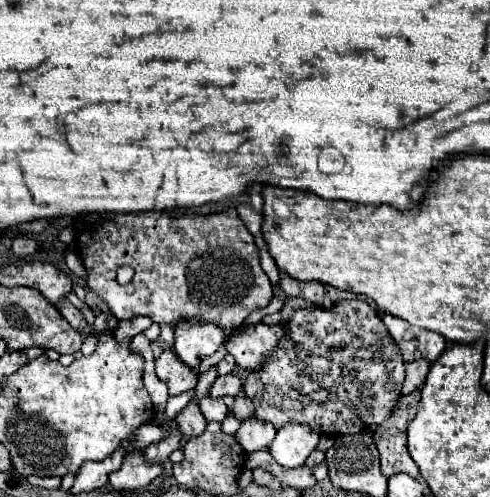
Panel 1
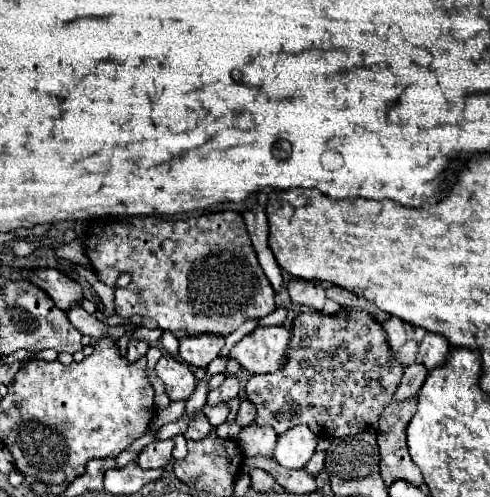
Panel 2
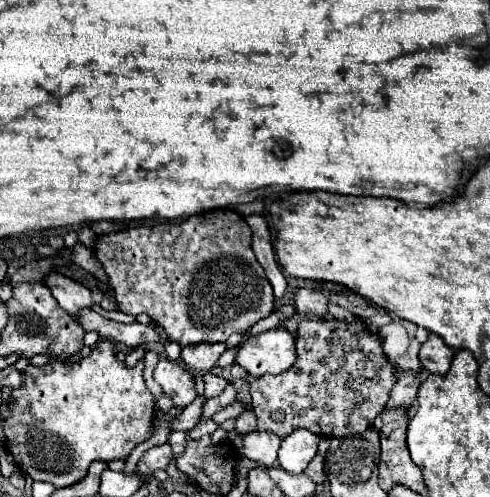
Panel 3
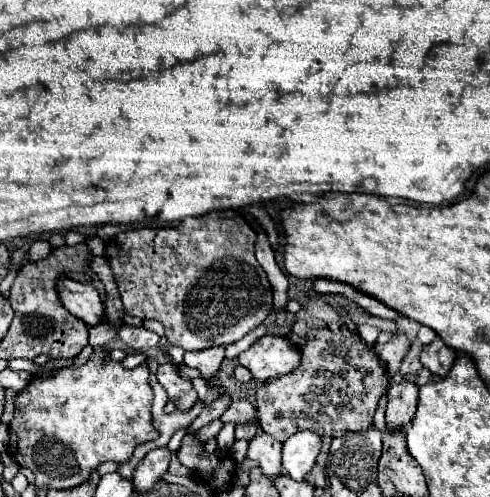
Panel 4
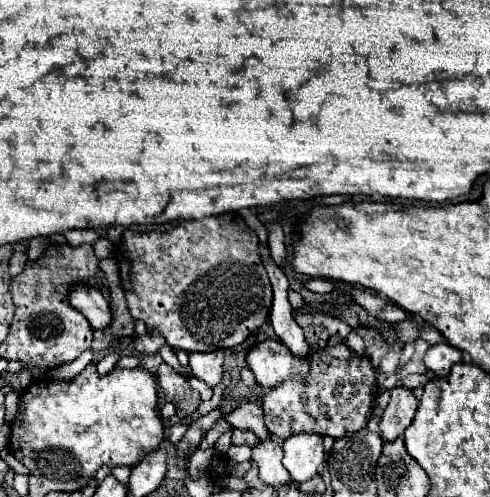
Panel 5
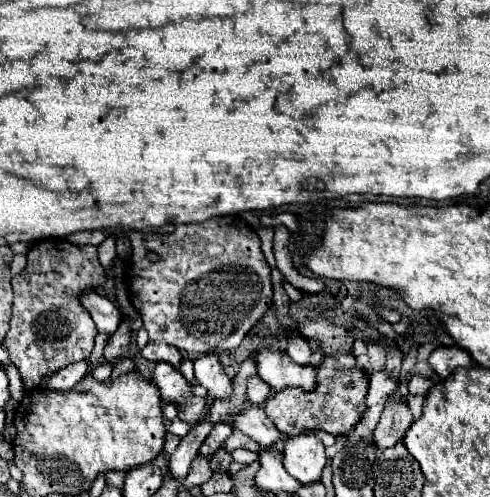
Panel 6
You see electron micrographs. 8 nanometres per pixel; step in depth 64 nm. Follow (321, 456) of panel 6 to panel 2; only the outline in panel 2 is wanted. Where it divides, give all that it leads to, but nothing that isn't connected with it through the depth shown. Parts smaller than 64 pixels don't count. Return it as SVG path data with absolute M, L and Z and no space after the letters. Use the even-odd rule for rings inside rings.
M294 426L282 436L278 436L274 460L284 468L300 470L312 458L316 444L318 444L318 436L310 432L308 426Z

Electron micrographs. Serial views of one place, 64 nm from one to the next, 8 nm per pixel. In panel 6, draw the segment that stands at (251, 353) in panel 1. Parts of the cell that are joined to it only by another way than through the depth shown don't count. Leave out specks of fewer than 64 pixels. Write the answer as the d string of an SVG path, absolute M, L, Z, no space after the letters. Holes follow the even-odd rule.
M264 348L256 354L258 364L258 376L270 384L274 392L280 392L284 388L302 388L310 392L316 388L316 368L314 366L300 366L292 362L286 352L278 348Z

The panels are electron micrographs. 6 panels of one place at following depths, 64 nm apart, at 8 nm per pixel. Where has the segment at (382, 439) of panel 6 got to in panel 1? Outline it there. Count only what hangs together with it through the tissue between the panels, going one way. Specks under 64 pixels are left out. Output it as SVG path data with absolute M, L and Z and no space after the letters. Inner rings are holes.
M416 358L414 362L406 364L406 380L402 386L402 394L410 394L414 390L420 390L426 380L428 370L430 370L430 362L424 358Z

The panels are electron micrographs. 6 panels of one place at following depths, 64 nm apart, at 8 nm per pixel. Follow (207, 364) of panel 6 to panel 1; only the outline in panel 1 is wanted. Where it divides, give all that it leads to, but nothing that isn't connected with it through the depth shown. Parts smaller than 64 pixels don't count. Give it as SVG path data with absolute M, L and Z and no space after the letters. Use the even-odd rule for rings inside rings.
M180 322L174 330L176 356L190 368L198 368L200 362L212 356L226 340L226 332L208 322Z

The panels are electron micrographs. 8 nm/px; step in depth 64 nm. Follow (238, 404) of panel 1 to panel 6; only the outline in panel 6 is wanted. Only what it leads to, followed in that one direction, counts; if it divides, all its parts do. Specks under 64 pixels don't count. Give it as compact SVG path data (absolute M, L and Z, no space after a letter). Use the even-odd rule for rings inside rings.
M234 430L230 434L230 438L226 440L226 452L234 452L238 448L246 448L246 450L252 450L252 452L260 452L260 446L246 434L242 434L240 430Z

